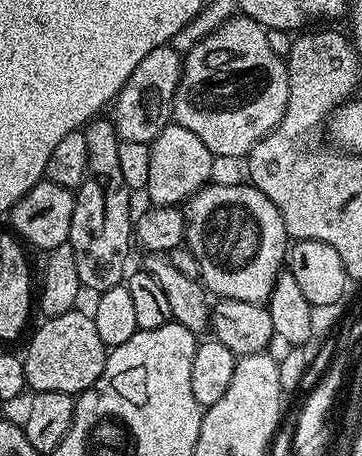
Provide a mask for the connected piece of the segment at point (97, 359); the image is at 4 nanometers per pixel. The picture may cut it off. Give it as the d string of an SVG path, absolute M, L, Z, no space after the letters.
M76 307L68 313L46 318L44 325L32 335L23 366L27 384L35 393L61 391L78 395L101 375L109 349L101 343L101 335L97 335L94 316L90 312L82 313L81 309Z

